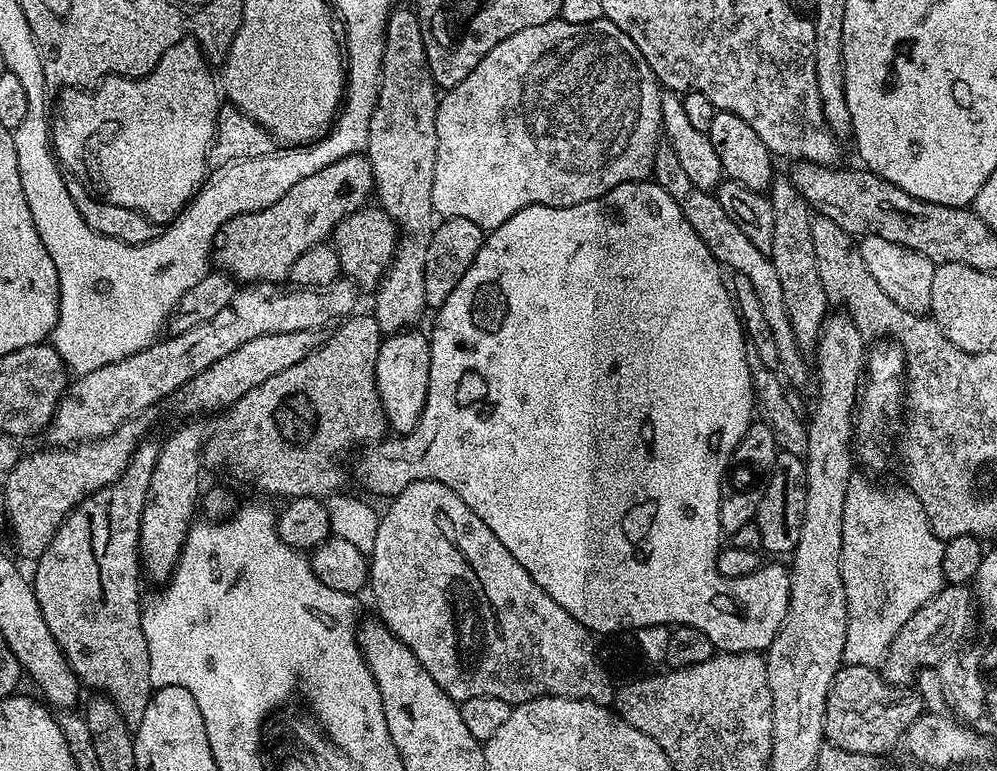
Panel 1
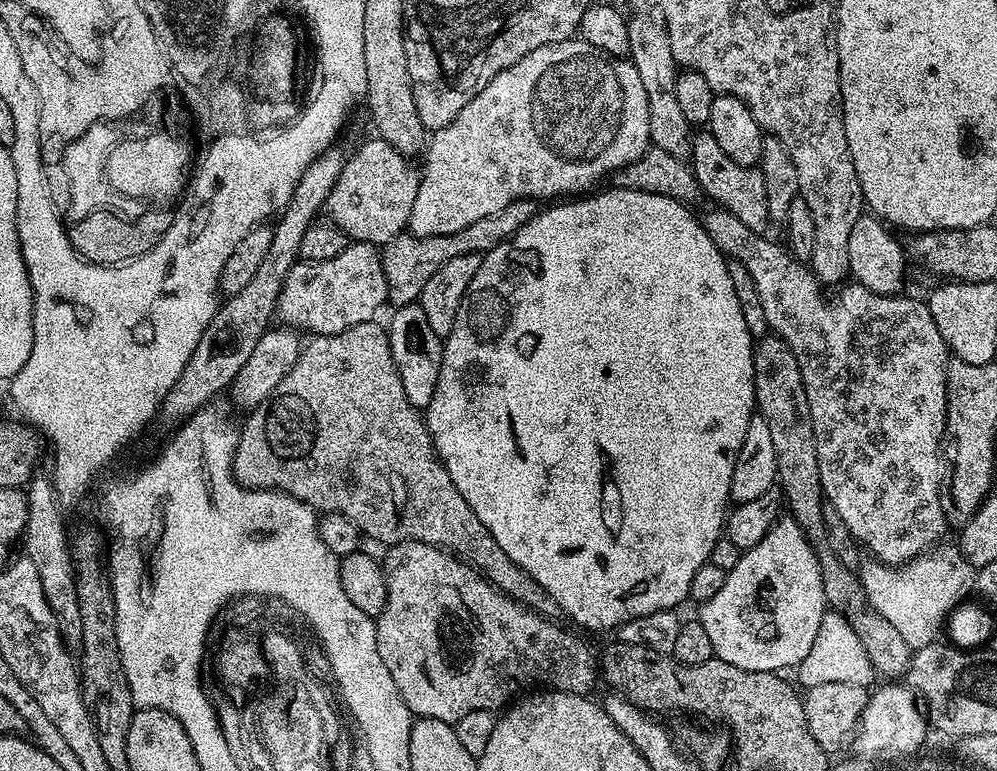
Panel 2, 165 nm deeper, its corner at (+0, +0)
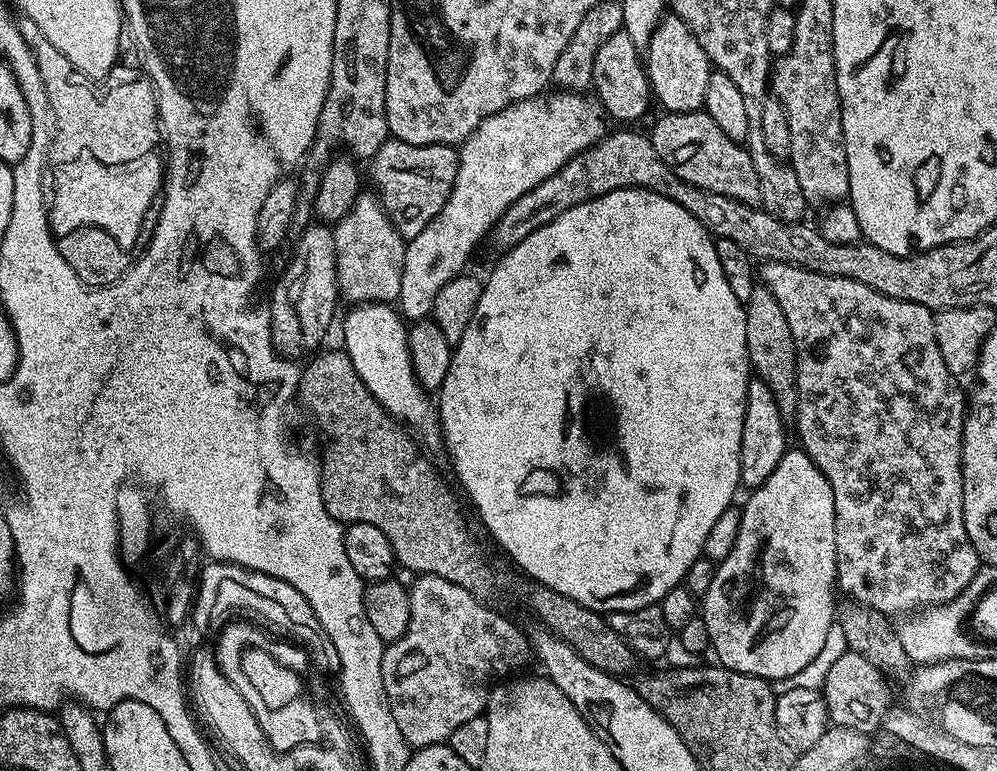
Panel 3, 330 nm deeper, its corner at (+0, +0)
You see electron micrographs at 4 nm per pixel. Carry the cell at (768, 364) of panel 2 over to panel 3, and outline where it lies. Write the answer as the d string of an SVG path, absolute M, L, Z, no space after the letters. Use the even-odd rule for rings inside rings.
M763 286L756 287L744 305L747 314L746 340L749 365L757 379L766 382L766 386L770 387L778 410L785 420L793 419L797 410L797 362L793 334L787 325L786 314L783 313L778 300Z

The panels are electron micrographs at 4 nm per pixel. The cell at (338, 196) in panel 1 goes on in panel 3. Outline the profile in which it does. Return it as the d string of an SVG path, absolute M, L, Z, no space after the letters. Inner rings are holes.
M390 138L371 157L372 180L376 183L375 195L379 196L385 212L405 241L415 238L442 210L454 178L458 174L460 153L450 144L418 146Z

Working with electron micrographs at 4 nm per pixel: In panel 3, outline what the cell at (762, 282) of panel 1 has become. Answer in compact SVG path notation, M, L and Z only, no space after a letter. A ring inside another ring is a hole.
M769 260L758 268L758 280L770 294L778 300L782 311L786 314L787 325L793 334L796 351L797 410L794 424L800 431L799 447L822 470L826 482L830 482L830 490L834 494L834 518L836 533L836 583L845 597L858 601L875 612L889 618L904 618L923 609L942 606L946 601L958 598L966 586L970 586L970 578L980 568L980 555L970 542L970 534L966 534L966 522L962 510L962 446L964 445L964 414L966 411L966 392L960 389L961 381L942 362L942 350L938 350L938 342L934 338L934 312L926 306L918 306L918 302L906 302L898 298L890 298L886 294L878 294L878 290L870 290L870 286L862 286L862 282L854 282L854 278L842 278L830 274L818 274L814 270L806 270L802 266L794 266L786 262Z

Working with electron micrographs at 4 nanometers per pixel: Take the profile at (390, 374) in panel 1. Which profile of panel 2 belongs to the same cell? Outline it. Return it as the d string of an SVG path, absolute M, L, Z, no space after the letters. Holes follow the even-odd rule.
M419 303L407 304L391 314L392 321L387 321L386 327L394 366L398 366L408 401L418 410L426 410L430 406L430 398L434 398L438 374L442 370L442 338L430 330L430 322L426 322L426 314L422 314Z

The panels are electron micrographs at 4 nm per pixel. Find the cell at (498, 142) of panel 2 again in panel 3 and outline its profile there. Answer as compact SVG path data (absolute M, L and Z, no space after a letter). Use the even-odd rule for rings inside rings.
M556 90L553 96L541 94L531 100L519 100L498 114L490 114L490 118L482 121L471 134L459 145L460 161L458 174L454 178L454 186L450 190L450 198L442 206L442 210L414 239L407 241L404 249L404 265L402 266L402 290L398 301L398 311L405 321L415 322L431 317L434 298L438 298L438 290L446 286L455 276L465 271L464 263L472 256L472 251L480 244L480 239L487 237L492 227L502 218L504 211L522 194L534 190L538 182L546 182L550 174L554 174L570 158L574 158L582 150L592 147L606 134L604 120L606 109L595 95L589 96L580 90Z

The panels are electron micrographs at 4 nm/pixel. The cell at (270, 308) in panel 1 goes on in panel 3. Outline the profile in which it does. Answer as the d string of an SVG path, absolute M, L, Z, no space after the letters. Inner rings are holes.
M361 194L356 205L348 211L332 228L332 237L336 247L336 287L339 295L349 301L349 305L357 304L392 304L399 301L402 290L402 266L404 265L404 249L406 241L400 231L392 225L392 220L375 194Z

